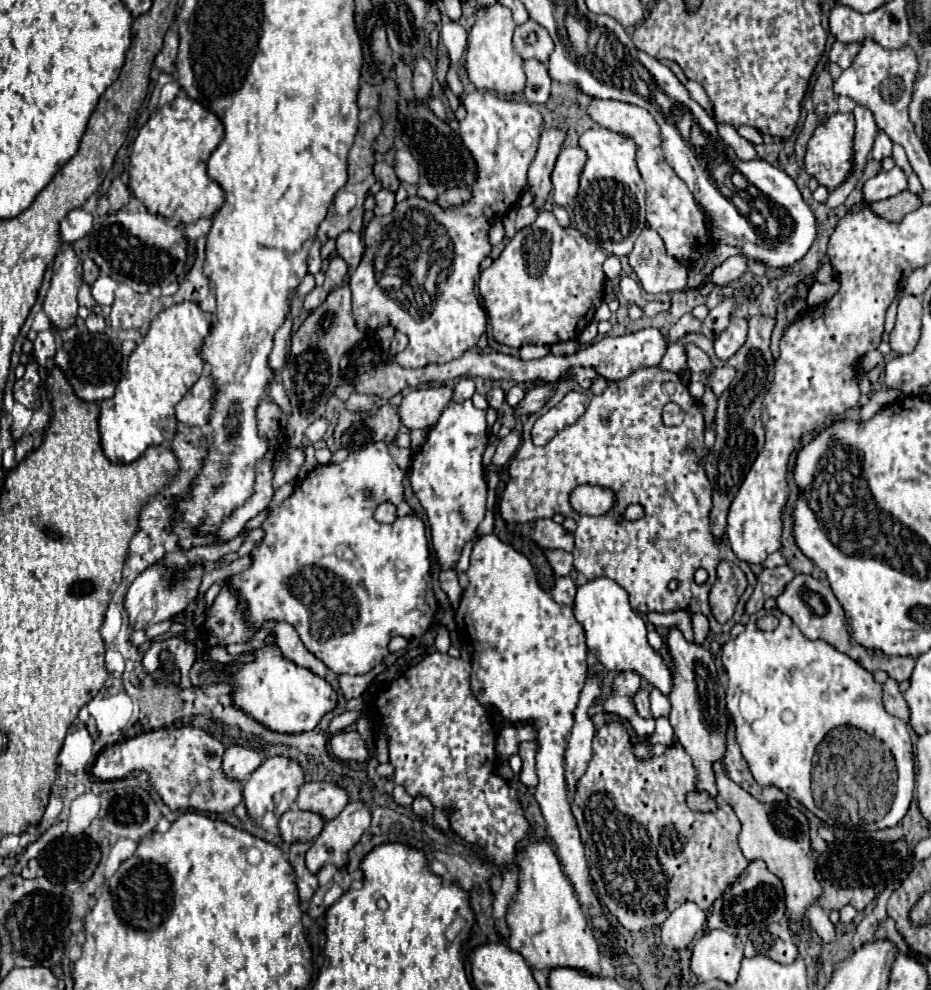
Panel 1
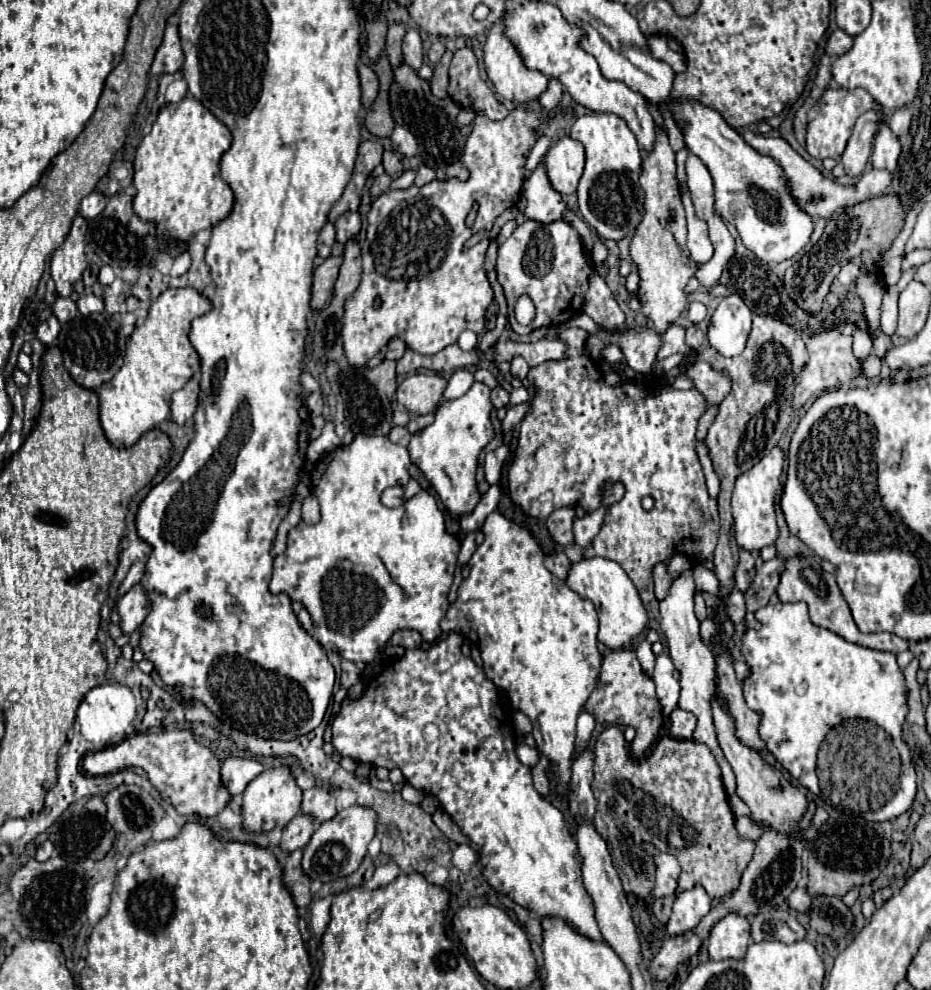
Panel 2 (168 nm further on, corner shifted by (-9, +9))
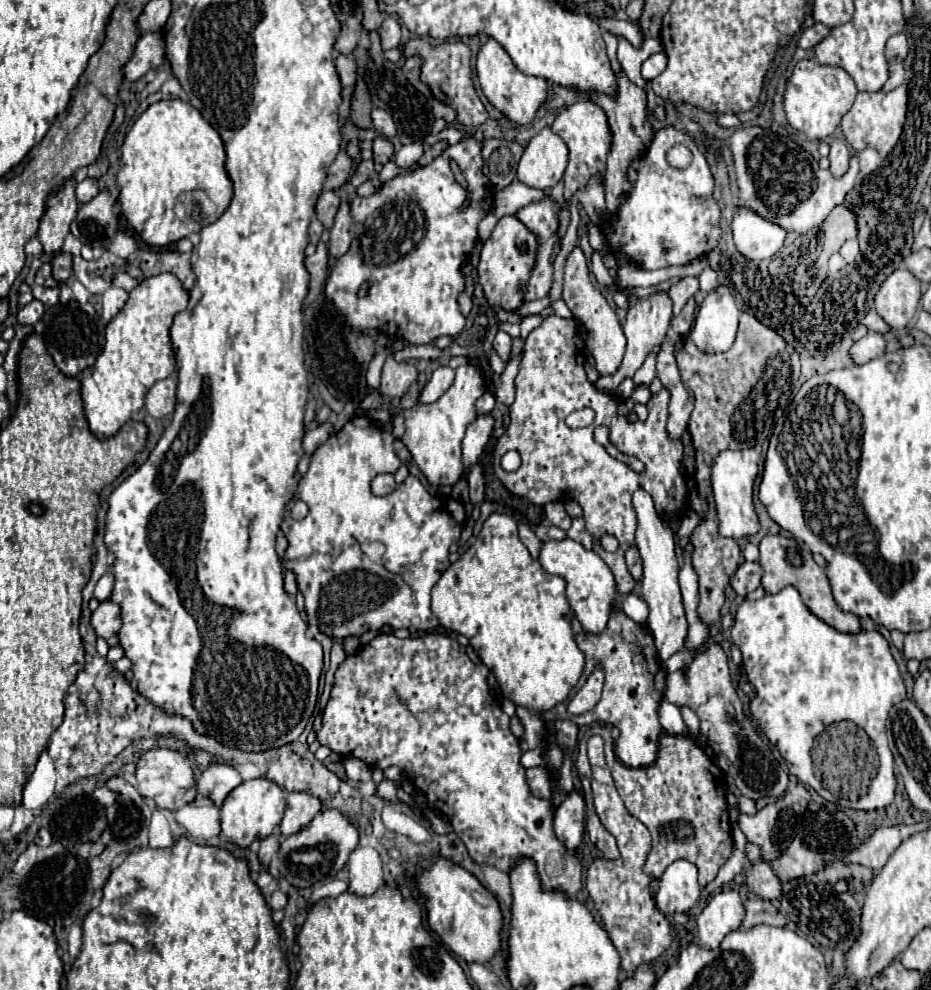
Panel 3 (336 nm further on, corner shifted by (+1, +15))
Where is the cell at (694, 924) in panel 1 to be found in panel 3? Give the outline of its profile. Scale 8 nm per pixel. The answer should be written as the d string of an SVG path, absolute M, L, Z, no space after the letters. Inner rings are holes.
M674 861L660 877L656 907L666 915L688 913L696 907L702 887L696 881L696 867L688 861Z

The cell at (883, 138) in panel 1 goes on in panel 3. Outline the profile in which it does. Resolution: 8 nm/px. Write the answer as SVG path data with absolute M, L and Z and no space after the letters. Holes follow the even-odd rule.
M866 147L862 153L858 153L858 159L860 159L860 173L862 175L876 171L878 165L882 163L882 157L874 147Z

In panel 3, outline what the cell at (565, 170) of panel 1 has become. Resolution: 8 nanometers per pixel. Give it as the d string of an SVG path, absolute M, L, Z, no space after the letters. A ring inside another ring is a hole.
M546 127L528 141L518 163L518 179L534 189L552 189L558 181L562 181L566 161L566 143Z

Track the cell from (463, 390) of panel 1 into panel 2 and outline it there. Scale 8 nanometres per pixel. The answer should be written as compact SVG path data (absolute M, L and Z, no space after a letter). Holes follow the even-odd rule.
M458 369L454 371L454 375L448 379L448 385L444 389L444 399L450 401L450 399L458 399L460 395L464 395L474 383L474 375L472 371L468 369Z

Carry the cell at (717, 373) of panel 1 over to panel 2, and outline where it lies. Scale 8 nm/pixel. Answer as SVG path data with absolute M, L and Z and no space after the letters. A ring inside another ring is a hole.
M696 361L694 365L686 367L684 375L692 381L694 389L698 389L704 395L708 407L718 405L730 391L728 375L712 371L712 367L708 367L708 363L704 361Z

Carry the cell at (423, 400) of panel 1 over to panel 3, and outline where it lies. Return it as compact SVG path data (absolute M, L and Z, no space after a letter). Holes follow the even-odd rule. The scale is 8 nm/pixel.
M388 355L382 367L380 393L390 399L402 399L410 391L410 385L416 383L416 379L418 369L412 363L398 363L392 355Z

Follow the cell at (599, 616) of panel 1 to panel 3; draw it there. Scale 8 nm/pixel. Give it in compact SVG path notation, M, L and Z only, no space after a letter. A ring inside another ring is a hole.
M572 539L544 543L538 561L548 573L560 575L566 579L566 583L568 583L566 593L570 599L570 607L574 609L576 619L582 623L584 631L594 633L594 635L602 633L606 629L606 623L614 609L616 591L618 591L614 575L610 573L610 567L594 551L584 549L580 543L576 543Z

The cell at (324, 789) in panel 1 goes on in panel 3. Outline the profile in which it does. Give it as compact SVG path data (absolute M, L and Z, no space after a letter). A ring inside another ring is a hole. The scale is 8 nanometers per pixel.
M286 793L286 803L286 815L280 823L280 833L284 837L308 825L322 809L322 801L318 801L318 797L310 797L310 793Z

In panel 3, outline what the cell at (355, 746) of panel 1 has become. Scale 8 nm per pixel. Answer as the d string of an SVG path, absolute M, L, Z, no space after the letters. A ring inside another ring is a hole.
M392 633L390 635L378 635L374 641L370 641L358 655L346 657L346 661L340 665L340 669L336 671L336 679L334 679L334 687L332 687L332 695L328 699L326 711L324 711L324 719L322 719L322 729L318 731L318 743L330 747L334 753L342 755L342 757L356 757L362 759L364 763L368 763L370 767L400 767L402 773L420 789L426 793L428 799L428 807L436 809L438 815L442 815L450 825L452 831L462 839L462 843L468 849L468 855L474 863L478 865L492 865L504 873L510 873L510 869L514 869L514 865L522 863L524 859L532 859L536 863L538 869L538 877L540 877L540 885L542 891L562 891L566 893L570 899L576 899L578 893L582 891L582 863L580 859L570 853L566 849L566 845L562 845L562 841L558 841L558 837L554 835L554 805L550 801L544 799L536 799L530 793L530 787L526 783L526 775L524 775L524 767L520 763L522 757L522 749L518 739L510 733L510 719L508 715L494 703L490 689L488 689L488 669L486 665L474 665L466 653L460 653L460 645L456 639L442 635L442 633L426 633L422 637L416 639L396 639Z

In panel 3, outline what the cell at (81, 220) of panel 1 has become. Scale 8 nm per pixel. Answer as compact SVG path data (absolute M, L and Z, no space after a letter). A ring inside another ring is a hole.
M86 177L82 183L76 185L76 197L78 197L78 203L86 203L86 201L94 199L96 195L98 195L98 181L96 181L96 179Z

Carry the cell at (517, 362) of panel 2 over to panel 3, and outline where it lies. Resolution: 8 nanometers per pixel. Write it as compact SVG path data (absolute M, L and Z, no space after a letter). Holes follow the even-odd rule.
M498 331L498 333L496 333L496 339L494 339L494 343L492 343L494 351L500 355L500 359L502 359L504 363L508 363L508 359L510 359L510 343L512 343L512 339L510 339L510 335L504 333L504 331Z

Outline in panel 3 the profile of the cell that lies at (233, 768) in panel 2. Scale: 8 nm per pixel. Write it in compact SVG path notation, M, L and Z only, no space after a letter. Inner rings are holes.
M214 763L206 771L202 771L202 775L196 781L196 787L198 787L198 793L210 797L214 805L220 807L228 797L228 793L240 783L242 783L240 771L234 765Z

